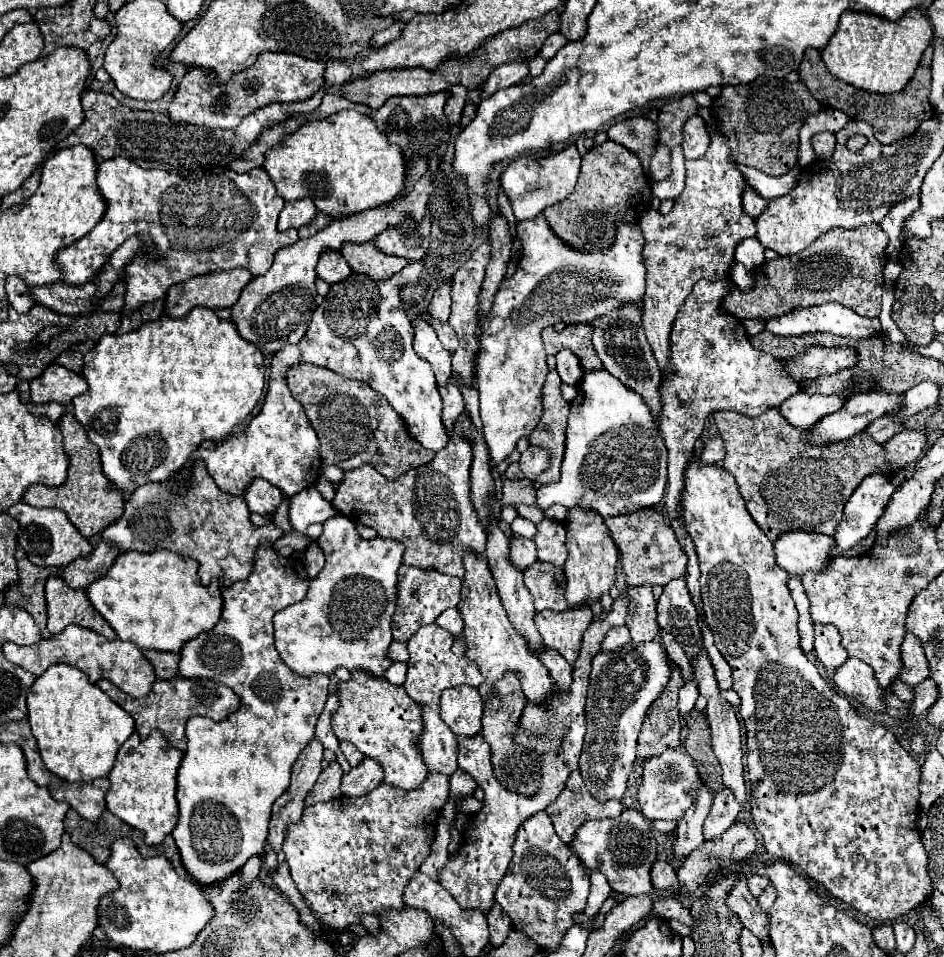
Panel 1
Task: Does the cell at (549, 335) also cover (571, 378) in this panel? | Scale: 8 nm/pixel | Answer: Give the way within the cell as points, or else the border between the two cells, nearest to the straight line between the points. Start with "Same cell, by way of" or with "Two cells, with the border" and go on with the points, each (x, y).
Two cells, with the border (555, 356), (558, 352), (564, 350), (573, 352), (574, 356), (578, 357), (583, 375)

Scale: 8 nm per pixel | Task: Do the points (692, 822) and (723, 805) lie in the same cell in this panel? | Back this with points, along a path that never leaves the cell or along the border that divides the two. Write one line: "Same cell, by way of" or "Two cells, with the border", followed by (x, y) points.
Two cells, with the border (705, 841), (703, 837), (703, 825), (706, 821), (706, 818), (708, 817), (708, 814), (710, 813), (710, 808), (713, 804), (713, 795)

